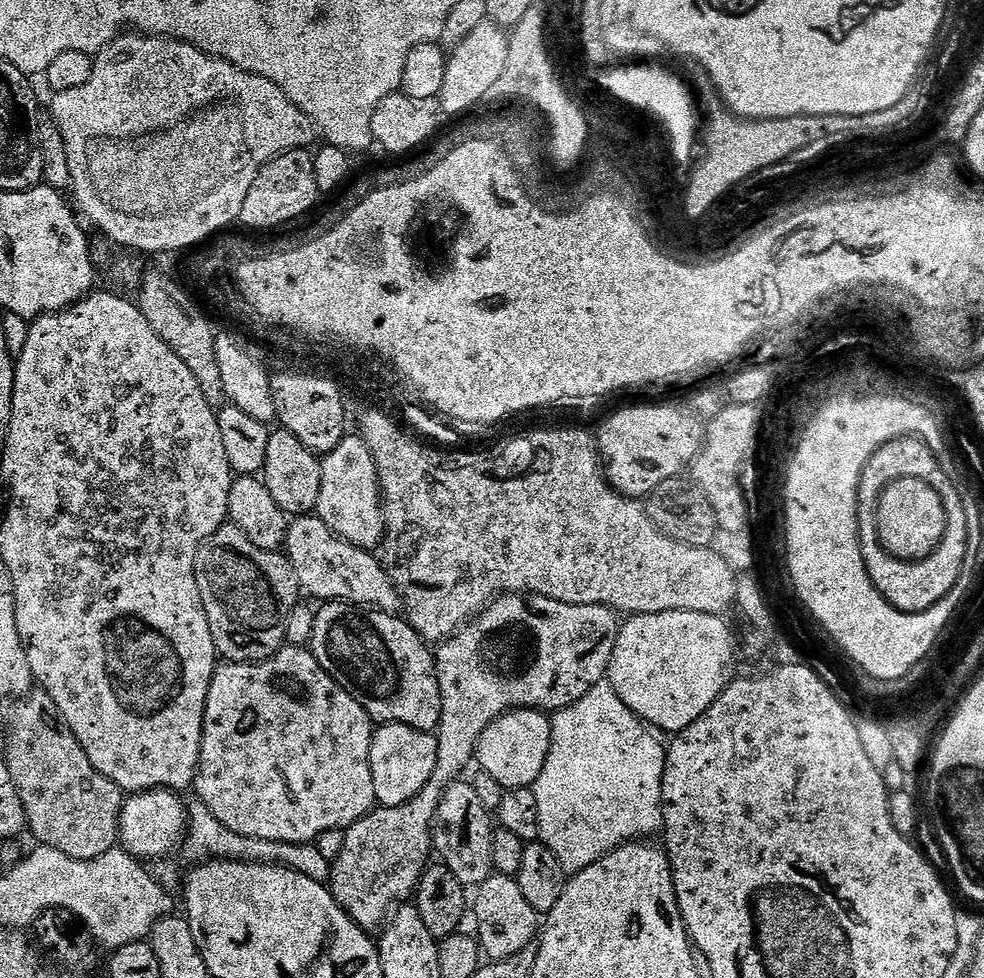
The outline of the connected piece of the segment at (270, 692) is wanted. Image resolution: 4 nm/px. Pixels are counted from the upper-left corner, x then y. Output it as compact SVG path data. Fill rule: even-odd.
M285 646L275 652L269 660L250 664L224 662L219 665L210 682L210 694L206 694L204 711L204 729L202 730L202 750L200 765L196 771L194 796L210 808L211 814L218 822L229 827L235 834L248 835L250 838L269 839L272 842L304 843L315 842L326 830L347 829L354 822L368 815L377 807L374 794L374 774L370 766L370 750L374 735L374 721L368 717L366 710L350 695L312 656L304 646Z

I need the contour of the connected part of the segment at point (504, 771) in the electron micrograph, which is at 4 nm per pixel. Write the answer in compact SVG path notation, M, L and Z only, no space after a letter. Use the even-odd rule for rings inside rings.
M517 708L499 716L482 734L476 760L494 783L501 784L501 789L530 788L542 774L542 766L546 766L551 737L552 721L545 713L535 708Z

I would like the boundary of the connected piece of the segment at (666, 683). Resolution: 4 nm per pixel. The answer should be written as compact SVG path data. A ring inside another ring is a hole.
M655 612L654 614L636 614L631 618L625 619L628 621L625 624L623 621L616 633L614 650L608 663L607 683L611 684L614 691L618 694L618 698L622 698L622 702L626 702L628 708L632 709L641 720L647 722L649 725L657 724L662 731L669 732L669 734L675 734L684 728L688 728L727 690L729 684L734 679L736 659L732 653L732 634L729 625L727 623L724 625L720 619L719 615L711 616L710 614L702 614L701 612Z

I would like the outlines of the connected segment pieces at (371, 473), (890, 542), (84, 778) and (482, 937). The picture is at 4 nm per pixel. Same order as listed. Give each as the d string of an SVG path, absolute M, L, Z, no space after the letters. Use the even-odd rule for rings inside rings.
M352 434L323 457L322 494L315 515L347 544L356 548L375 549L384 539L384 509L380 498L380 481L376 479L376 463L372 452L359 435Z
M896 474L888 478L874 494L872 512L858 514L860 532L870 532L860 536L860 546L870 546L886 560L902 566L920 566L934 556L924 556L934 544L938 544L942 530L950 528L948 504L940 488L926 476L918 474Z
M29 690L8 706L4 712L4 724L8 727L4 744L8 749L2 752L2 758L10 770L14 786L20 791L27 831L32 831L41 845L57 848L70 859L96 859L115 849L120 838L120 812L124 809L125 793L90 762L86 750L82 750L78 738L74 738L70 726L60 716L58 706L54 706L50 694Z
M493 874L486 878L474 892L474 916L476 912L475 935L478 937L483 955L488 960L510 958L510 954L518 954L518 950L532 944L541 927L541 917L526 902L522 890L515 878ZM476 892L476 896L475 896Z

